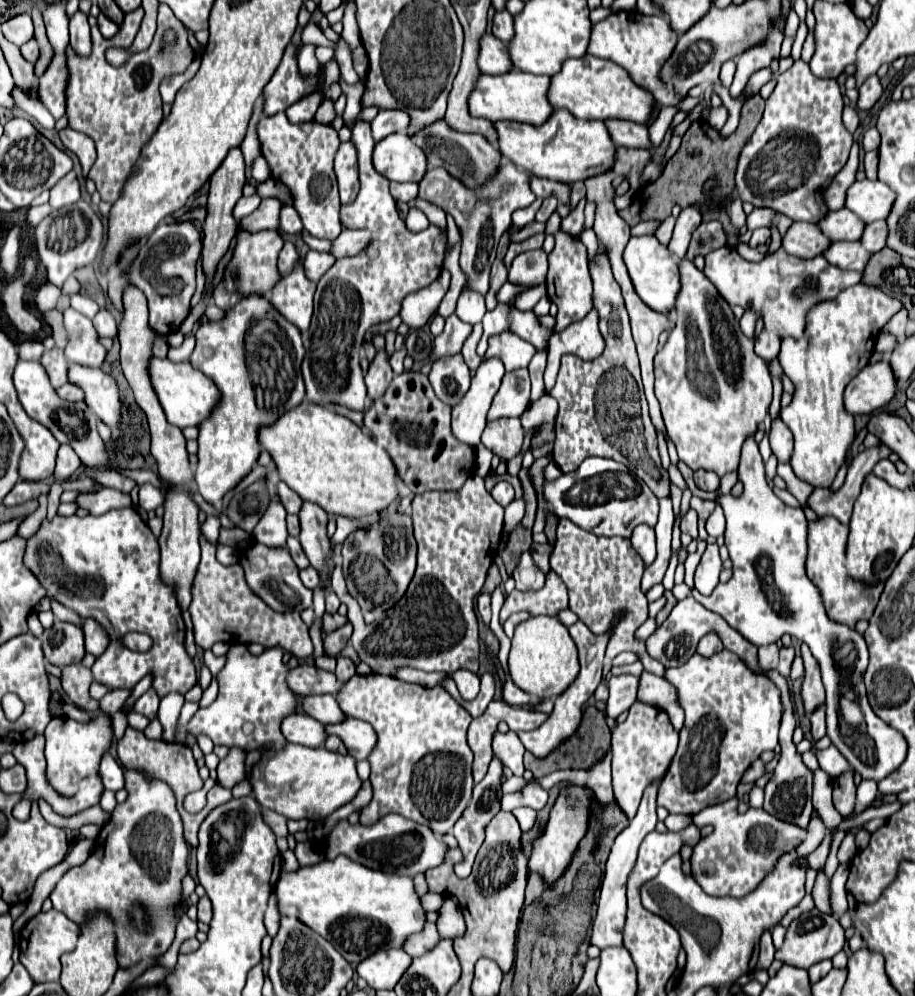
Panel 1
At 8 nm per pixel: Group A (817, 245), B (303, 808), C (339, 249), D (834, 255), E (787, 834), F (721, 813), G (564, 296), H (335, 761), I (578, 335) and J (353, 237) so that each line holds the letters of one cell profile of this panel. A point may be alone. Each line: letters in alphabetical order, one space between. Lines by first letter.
A
B H
C J
D
E F
G
I

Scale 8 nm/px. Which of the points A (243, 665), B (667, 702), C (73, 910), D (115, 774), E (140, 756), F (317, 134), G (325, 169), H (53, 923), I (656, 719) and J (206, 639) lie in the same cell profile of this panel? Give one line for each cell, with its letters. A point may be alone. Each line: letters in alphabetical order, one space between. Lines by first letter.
A
B
C
D
E
F G
H
I
J

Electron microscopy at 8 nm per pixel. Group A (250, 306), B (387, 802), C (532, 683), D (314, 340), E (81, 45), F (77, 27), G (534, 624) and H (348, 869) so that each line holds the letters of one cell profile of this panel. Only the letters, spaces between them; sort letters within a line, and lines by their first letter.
A
B
C G
D
E F
H

